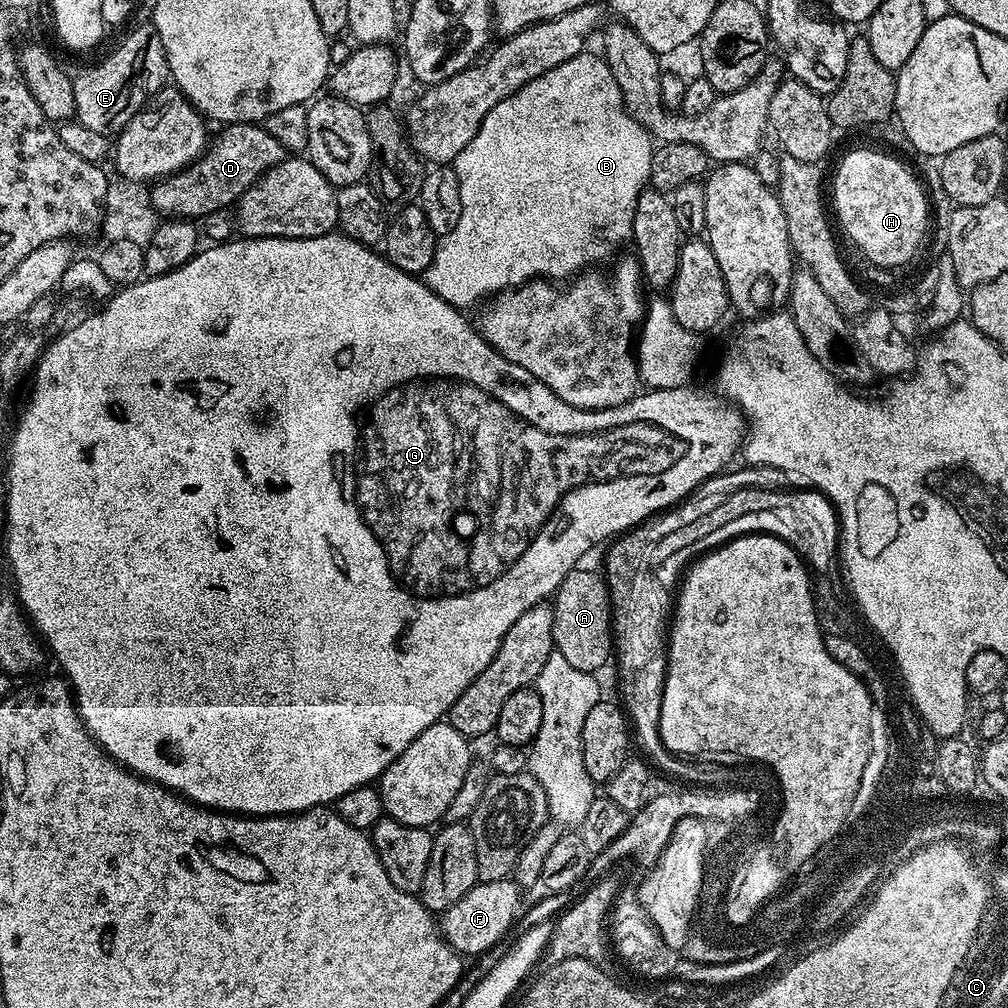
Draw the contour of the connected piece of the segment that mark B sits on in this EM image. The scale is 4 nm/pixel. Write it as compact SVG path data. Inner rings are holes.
M585 50L579 56L562 62L562 66L550 70L544 76L534 78L534 82L522 86L522 90L518 90L510 98L498 102L498 106L494 106L494 110L486 114L478 134L474 134L474 138L470 138L468 145L456 155L454 167L460 191L458 222L454 230L437 239L433 261L422 273L425 286L434 290L438 298L450 302L455 308L468 310L471 304L479 305L498 292L506 292L509 288L517 288L520 284L527 284L528 281L537 278L553 282L567 281L589 266L599 265L596 264L599 260L611 261L617 255L615 252L624 243L627 245L631 241L634 206L638 206L638 198L649 183L654 141L648 135L648 131L625 110L622 90L618 90L618 82L614 82L614 74L610 74L610 66L603 55L591 56L590 52Z

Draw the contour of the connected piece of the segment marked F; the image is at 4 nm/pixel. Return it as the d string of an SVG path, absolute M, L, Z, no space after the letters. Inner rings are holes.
M512 878L498 882L477 882L439 917L440 935L461 957L480 957L497 947L501 943L499 940L511 930L512 923L517 923L522 912L520 895L521 889Z

